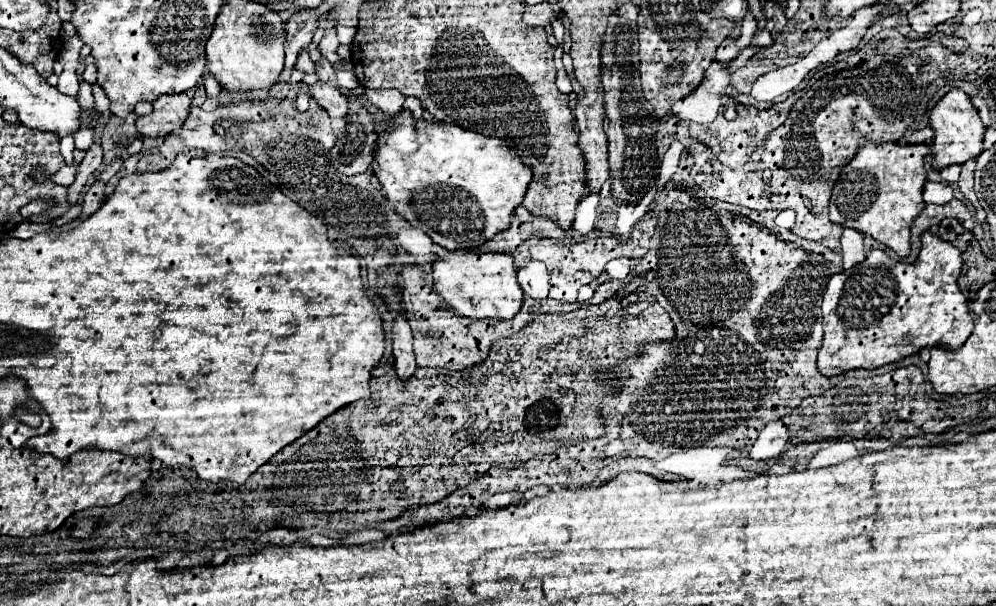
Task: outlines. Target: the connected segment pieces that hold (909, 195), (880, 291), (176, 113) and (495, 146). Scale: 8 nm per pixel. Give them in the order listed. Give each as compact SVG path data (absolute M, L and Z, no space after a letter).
M873 141L865 143L855 155L855 159L841 171L841 177L835 183L831 205L829 205L831 221L861 231L863 235L869 235L879 243L891 247L899 257L907 257L911 249L911 241L909 241L911 223L925 207L923 201L923 185L927 181L925 157L929 153L931 153L929 145L897 145L897 143L873 143Z
M929 231L923 233L921 241L921 253L911 265L893 261L891 257L887 257L885 251L875 249L861 265L831 277L821 305L825 329L825 337L817 357L817 367L821 375L835 377L849 369L877 369L887 363L895 363L909 355L915 355L925 347L947 347L955 351L967 341L973 331L973 319L969 315L969 303L957 285L957 277L963 265L961 251L947 241L941 241L937 235L931 235Z
M185 93L179 95L161 95L153 101L153 113L137 117L137 131L145 137L163 137L175 131L189 117L191 97Z
M409 111L397 113L391 129L379 133L375 163L375 175L387 193L387 201L395 205L395 211L413 227L425 231L433 243L449 251L481 247L485 241L493 239L495 233L509 229L511 215L521 205L533 177L533 171L511 147L505 147L501 139L485 137L451 123L415 121Z

